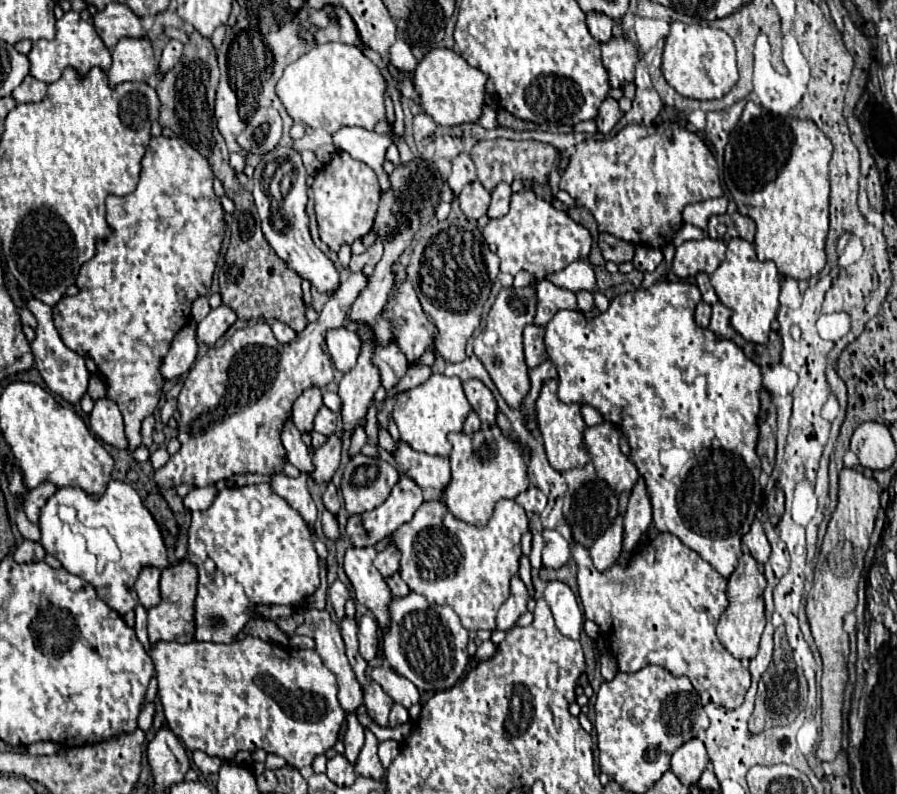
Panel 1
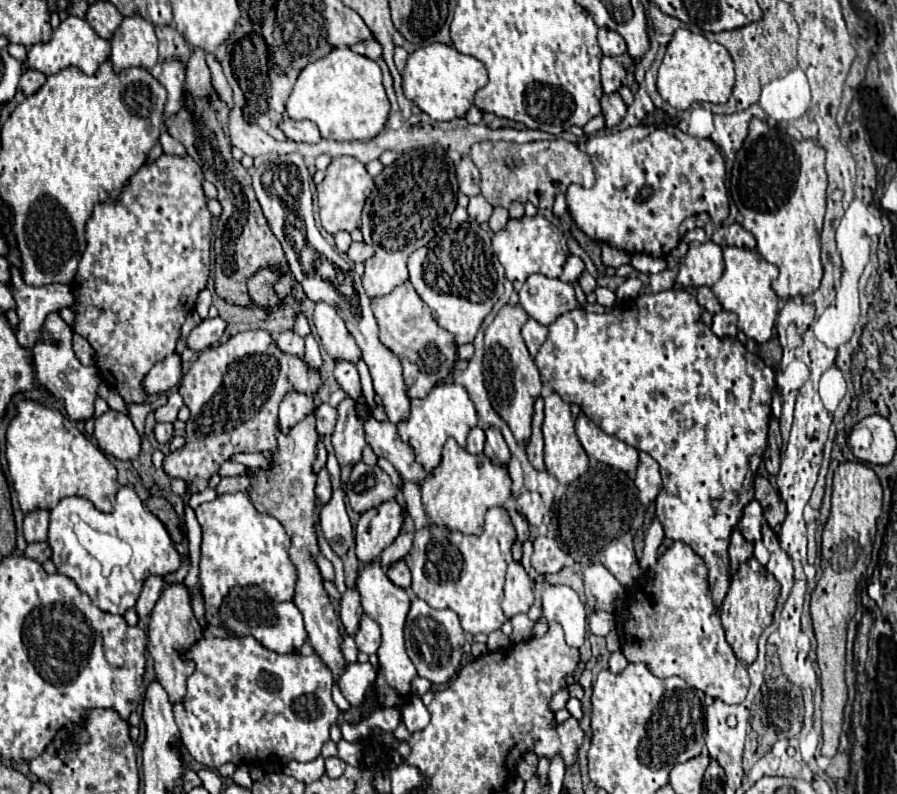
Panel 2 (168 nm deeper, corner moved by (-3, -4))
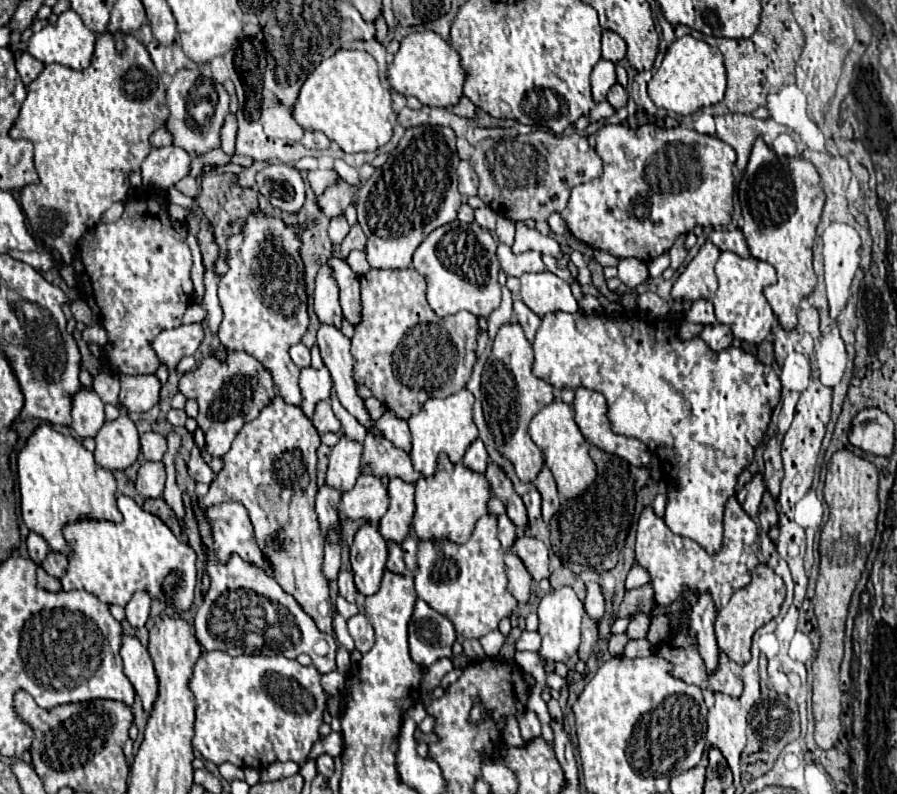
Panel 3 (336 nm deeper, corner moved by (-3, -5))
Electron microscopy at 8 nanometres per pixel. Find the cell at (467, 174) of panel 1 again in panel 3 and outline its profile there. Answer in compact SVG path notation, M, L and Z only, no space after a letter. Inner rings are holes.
M460 161L458 165L458 187L460 187L460 193L464 197L472 197L476 195L476 187L478 187L478 177L472 169L472 165L468 161Z

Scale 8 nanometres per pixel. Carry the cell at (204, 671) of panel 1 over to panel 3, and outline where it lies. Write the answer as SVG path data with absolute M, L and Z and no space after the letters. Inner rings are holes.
M204 651L198 659L198 663L194 665L194 673L192 673L192 679L190 679L190 691L194 693L196 697L196 735L192 739L192 745L194 749L206 759L206 761L212 761L214 765L222 765L226 761L238 765L238 767L254 767L254 769L262 769L262 749L268 745L272 747L274 755L278 761L294 761L298 765L302 765L312 749L312 745L320 739L320 725L322 725L322 717L324 717L324 711L326 711L326 693L320 685L320 671L310 665L310 667L304 667L300 665L296 659L286 659L284 655L238 655L238 657L232 657L224 651Z

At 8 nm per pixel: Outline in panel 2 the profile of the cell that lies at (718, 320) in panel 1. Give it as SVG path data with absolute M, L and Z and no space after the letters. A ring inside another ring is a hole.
M718 312L714 314L714 322L712 322L712 332L718 336L718 338L734 338L736 336L736 314L734 312Z

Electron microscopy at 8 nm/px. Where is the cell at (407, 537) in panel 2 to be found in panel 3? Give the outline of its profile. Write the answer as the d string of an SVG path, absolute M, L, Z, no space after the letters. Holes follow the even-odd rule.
M390 479L388 483L390 507L386 515L380 519L380 531L386 541L402 543L410 533L414 519L414 487L402 479Z

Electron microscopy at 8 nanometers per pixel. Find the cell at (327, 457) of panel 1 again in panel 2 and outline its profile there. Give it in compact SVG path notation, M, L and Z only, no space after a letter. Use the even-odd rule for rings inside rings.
M322 468L320 472L318 472L318 482L316 482L316 494L318 494L318 500L322 502L322 504L326 504L328 500L330 500L330 496L332 496L332 486L330 486L330 476L328 476L328 472Z

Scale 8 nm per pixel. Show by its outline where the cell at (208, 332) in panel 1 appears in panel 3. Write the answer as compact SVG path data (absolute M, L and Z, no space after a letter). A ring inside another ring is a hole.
M202 323L182 325L178 329L162 331L158 339L154 339L154 351L158 351L158 357L168 367L176 367L176 363L186 357L194 355L204 339L204 327Z

